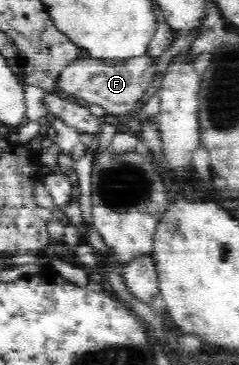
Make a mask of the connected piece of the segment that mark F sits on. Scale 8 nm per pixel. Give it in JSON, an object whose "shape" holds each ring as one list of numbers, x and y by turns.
{"shape":[[148,54,131,58,125,62,110,63,93,58,85,58,74,61,60,75,59,84,54,88,53,92,61,90,68,96,81,98,83,103,88,106,101,106,105,110,105,118,114,120,120,115,131,112,136,103,145,96,145,92,149,88,153,88,153,80,156,75,156,60]]}

